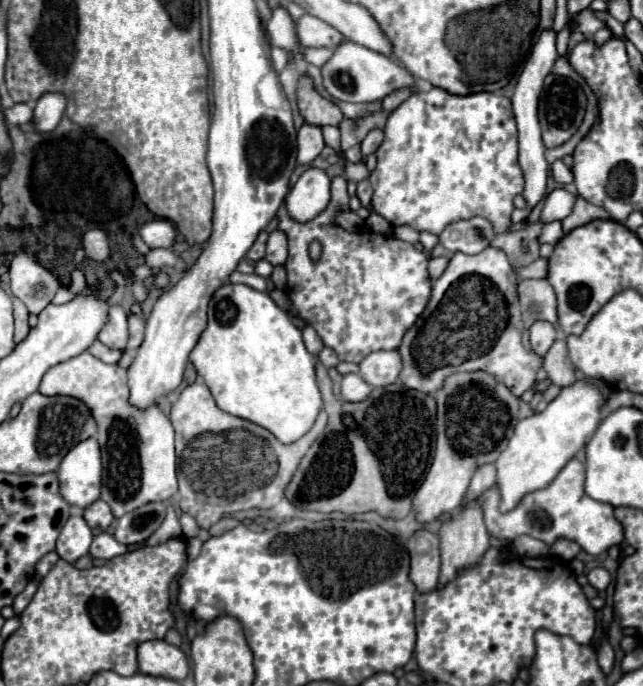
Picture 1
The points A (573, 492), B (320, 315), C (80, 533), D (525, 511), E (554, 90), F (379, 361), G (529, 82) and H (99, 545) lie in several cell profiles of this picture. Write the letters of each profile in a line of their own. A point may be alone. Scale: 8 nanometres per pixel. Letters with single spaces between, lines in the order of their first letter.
A D
B
C
E
F
G
H

